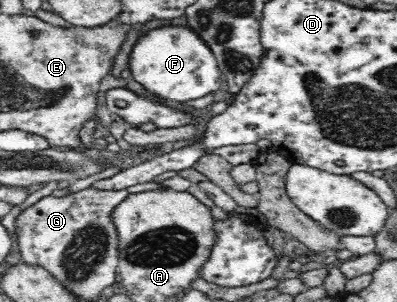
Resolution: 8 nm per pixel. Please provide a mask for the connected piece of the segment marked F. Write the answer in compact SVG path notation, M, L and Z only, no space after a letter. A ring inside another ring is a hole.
M168 24L149 29L133 43L128 55L129 71L143 89L161 99L161 103L176 105L216 93L221 89L221 70L207 42L187 25Z

